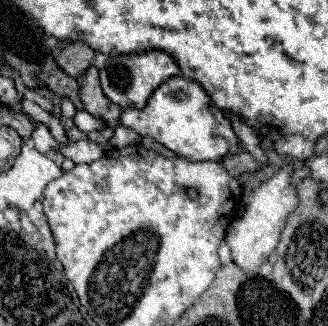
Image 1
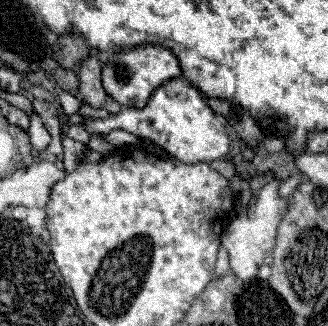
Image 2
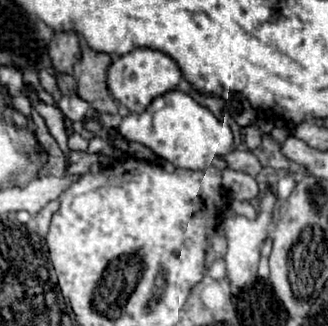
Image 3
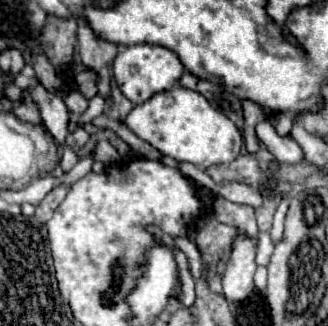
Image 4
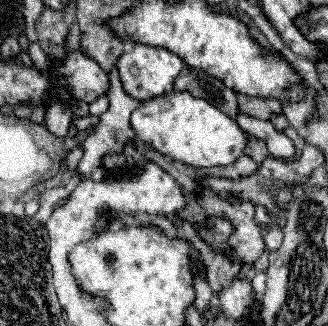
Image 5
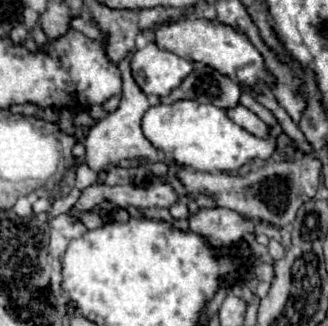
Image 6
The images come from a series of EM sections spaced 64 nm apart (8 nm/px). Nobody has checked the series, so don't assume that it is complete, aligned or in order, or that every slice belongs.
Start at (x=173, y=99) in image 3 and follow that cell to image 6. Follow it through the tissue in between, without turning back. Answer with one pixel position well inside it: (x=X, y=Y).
(x=198, y=135)

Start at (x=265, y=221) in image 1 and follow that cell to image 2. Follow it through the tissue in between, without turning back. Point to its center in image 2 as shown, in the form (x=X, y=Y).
(x=248, y=238)

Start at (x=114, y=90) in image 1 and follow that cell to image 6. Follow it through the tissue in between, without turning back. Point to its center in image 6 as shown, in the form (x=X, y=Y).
(x=158, y=72)

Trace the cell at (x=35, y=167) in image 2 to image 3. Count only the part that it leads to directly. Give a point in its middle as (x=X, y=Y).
(x=43, y=190)

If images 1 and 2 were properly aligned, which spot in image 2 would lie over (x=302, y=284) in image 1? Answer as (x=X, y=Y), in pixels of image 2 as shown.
(x=302, y=284)

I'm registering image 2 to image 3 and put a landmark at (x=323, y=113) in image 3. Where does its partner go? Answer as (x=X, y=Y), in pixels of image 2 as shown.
(x=322, y=120)

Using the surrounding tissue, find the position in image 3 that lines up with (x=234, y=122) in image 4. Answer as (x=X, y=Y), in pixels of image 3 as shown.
(x=235, y=115)

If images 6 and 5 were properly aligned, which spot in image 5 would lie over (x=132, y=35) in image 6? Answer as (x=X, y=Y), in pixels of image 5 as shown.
(x=124, y=34)

